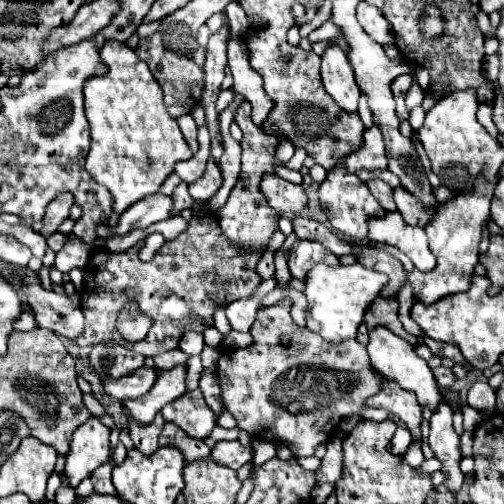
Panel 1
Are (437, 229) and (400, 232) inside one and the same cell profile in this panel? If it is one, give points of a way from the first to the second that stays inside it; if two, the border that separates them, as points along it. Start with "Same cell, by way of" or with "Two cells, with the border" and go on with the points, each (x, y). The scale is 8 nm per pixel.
Two cells, with the border (415, 268), (419, 269), (419, 271), (421, 272), (431, 272), (436, 265), (436, 257), (433, 255), (433, 252), (429, 247), (428, 237), (425, 228)

